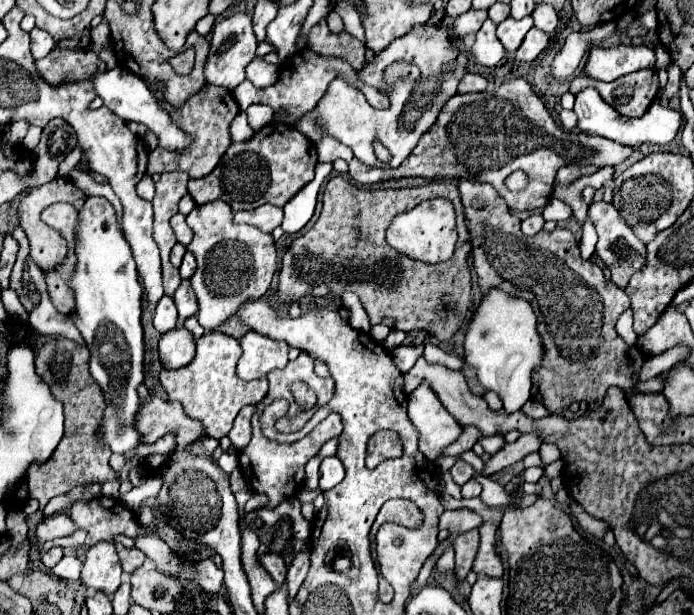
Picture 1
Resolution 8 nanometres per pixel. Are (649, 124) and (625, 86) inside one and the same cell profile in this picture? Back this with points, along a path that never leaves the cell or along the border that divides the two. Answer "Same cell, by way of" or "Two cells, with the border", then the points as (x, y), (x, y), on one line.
Two cells, with the border (575, 95), (586, 87), (596, 88), (601, 98), (607, 104), (610, 104), (619, 114), (631, 118), (642, 118), (648, 112), (650, 105), (656, 101)

